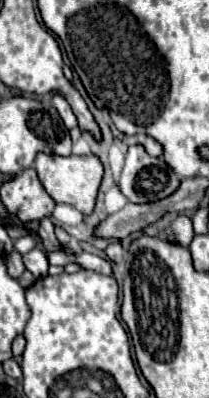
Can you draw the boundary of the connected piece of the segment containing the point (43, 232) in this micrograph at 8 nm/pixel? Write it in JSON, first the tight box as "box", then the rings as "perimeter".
{"box":[39,217,61,251],"perimeter":[[[49,217],[41,219],[39,221],[39,235],[41,235],[41,243],[47,251],[53,251],[53,249],[61,249],[59,247],[59,241],[55,239],[55,233],[53,233],[53,223]]]}

